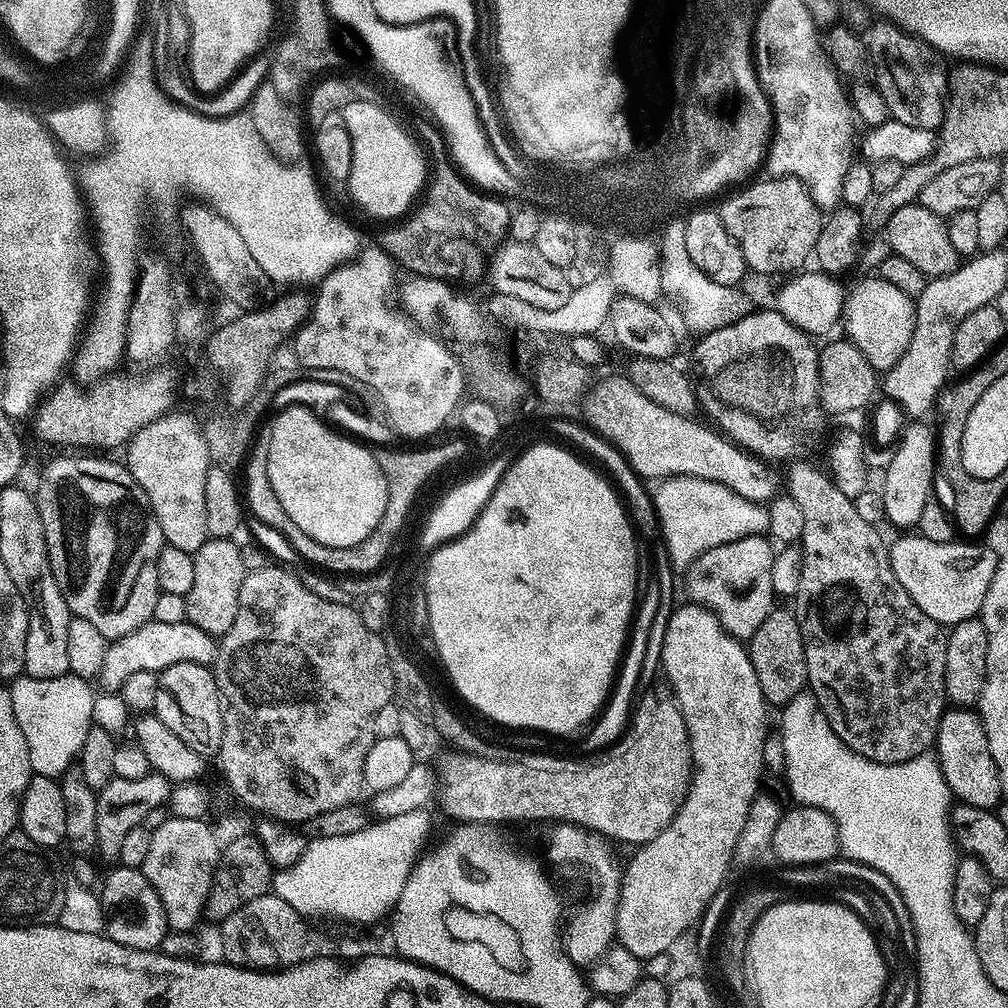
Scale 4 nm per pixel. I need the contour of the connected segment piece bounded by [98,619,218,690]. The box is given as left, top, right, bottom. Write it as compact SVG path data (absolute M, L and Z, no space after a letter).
M149 620L147 624L138 626L130 634L120 640L113 640L106 650L106 658L99 674L99 683L104 683L112 690L118 690L130 678L130 674L138 674L138 670L146 670L159 674L166 666L174 666L174 662L198 662L211 665L218 651L217 637L206 630L187 622L174 622L174 626L166 622Z

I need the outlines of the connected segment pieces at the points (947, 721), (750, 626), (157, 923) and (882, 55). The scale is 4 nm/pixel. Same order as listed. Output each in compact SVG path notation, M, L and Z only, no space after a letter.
M952 706L945 711L936 731L934 755L948 788L959 803L995 809L1005 795L998 778L998 766L994 766L994 754L990 754L990 742L986 742L986 730L980 721L979 711Z
M764 534L713 544L687 569L689 597L712 611L735 640L747 642L754 630L766 622L778 600L770 578L775 557L773 541Z
M116 866L109 876L107 873L103 877L98 897L104 911L103 931L109 940L139 952L151 952L161 947L164 935L169 935L166 910L162 910L162 902L158 894L154 894L154 886L150 886L141 869Z
M877 19L862 35L873 56L874 83L876 88L886 98L888 115L898 122L906 122L906 126L918 126L922 130L939 129L944 117L944 102L948 98L948 72L944 68L945 61L941 53L927 41L915 35L913 32L905 32L891 20Z

